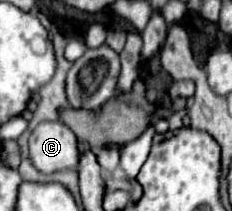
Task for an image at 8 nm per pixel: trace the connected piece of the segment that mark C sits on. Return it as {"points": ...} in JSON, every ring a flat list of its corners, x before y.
{"points":[[43,121,29,137,29,159,41,173,73,169,79,161,77,137,61,121]]}

